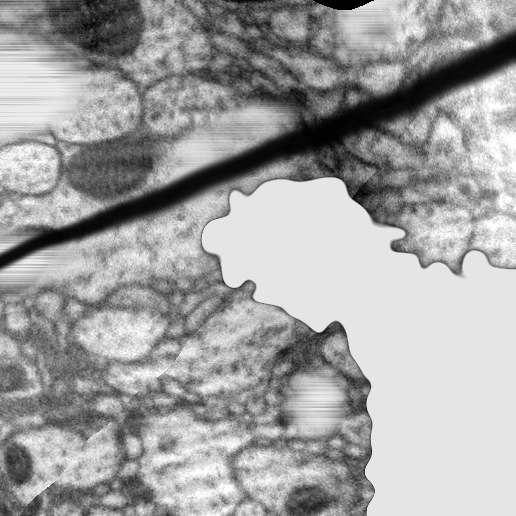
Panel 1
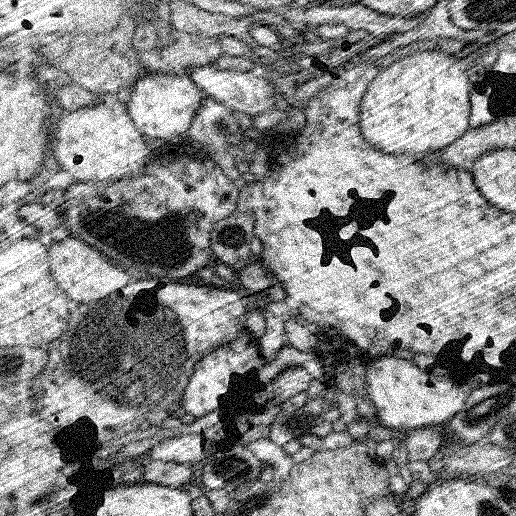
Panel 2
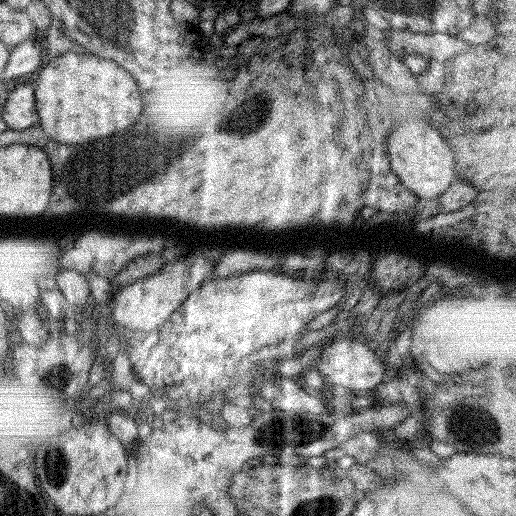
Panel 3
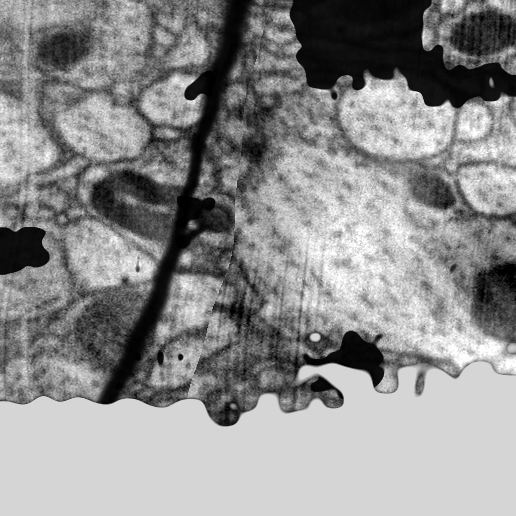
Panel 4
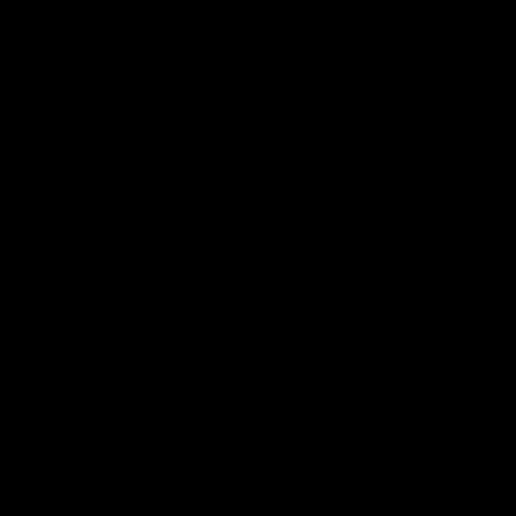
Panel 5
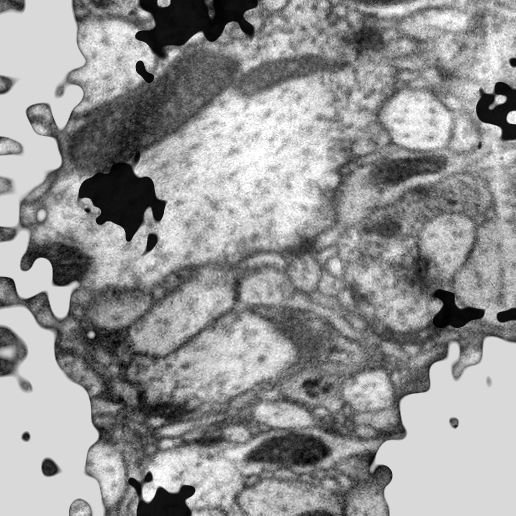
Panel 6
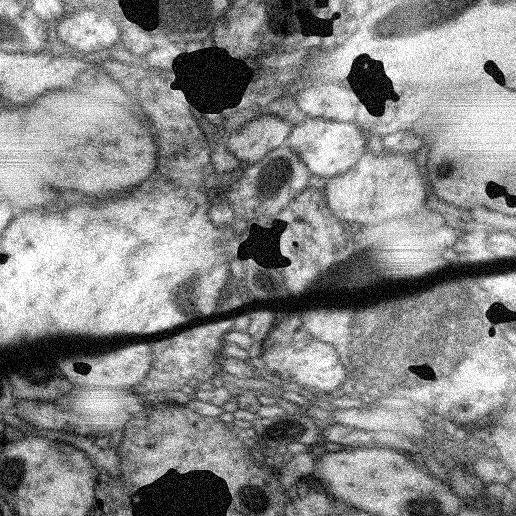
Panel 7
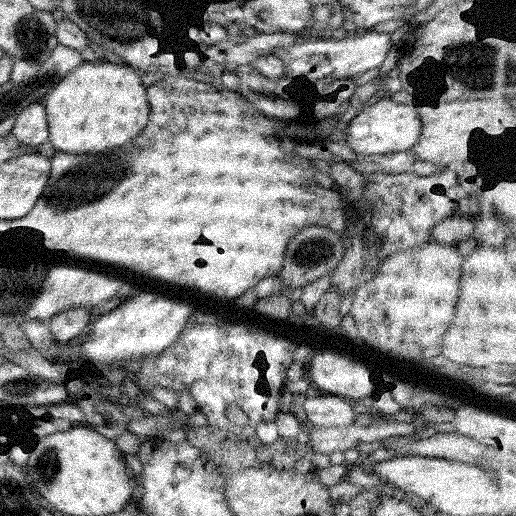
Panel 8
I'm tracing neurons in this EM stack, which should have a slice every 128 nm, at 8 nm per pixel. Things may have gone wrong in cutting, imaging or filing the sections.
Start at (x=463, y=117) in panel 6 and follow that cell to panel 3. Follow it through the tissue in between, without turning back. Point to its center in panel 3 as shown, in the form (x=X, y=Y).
(x=459, y=196)

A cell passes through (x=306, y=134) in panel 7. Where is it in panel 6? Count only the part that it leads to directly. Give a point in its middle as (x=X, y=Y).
(x=415, y=119)

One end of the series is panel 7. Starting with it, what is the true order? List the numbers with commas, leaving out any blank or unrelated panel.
7, 2, 4, 8, 1, 3, 6

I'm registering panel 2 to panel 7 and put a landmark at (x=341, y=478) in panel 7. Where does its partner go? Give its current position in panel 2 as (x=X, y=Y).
(x=187, y=515)

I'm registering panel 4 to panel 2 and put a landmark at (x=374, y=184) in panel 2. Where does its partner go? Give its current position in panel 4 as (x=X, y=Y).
(x=363, y=200)

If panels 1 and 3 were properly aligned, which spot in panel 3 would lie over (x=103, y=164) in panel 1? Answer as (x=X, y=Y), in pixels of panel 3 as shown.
(x=95, y=171)

